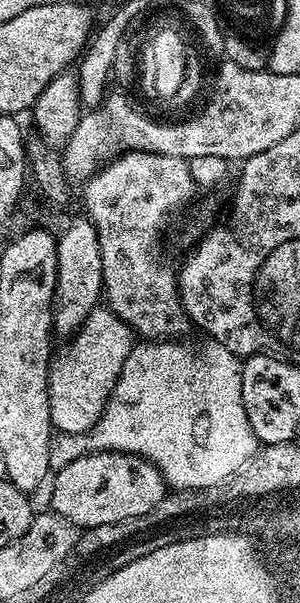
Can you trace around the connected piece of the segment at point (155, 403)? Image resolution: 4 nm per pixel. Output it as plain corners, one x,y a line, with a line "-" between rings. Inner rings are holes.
176,339
172,340
145,340
144,342
134,343
133,349
131,350
131,354
127,354
127,362
123,362
123,370
119,374
119,378
115,382
115,386
113,387
113,393
109,396
109,401
105,404
105,409
103,410
103,414
101,417
97,419
96,424
93,425
92,428
89,429
88,432
79,435
73,436
70,434
61,434
56,437
52,441
51,447
49,449
49,463
53,466
60,466
66,464
67,462
71,462
75,458
79,458
80,456
84,456
87,452
129,452
133,456
141,456
145,460
149,460
157,467
158,471
161,472
162,479
165,480
166,485
170,489
180,490
182,488
196,488
203,489
207,486
213,486
216,483
223,483
227,478
230,478
231,474
235,474
239,470
239,466
243,466
243,462
247,462
250,458
255,455
259,447
259,441
255,433
253,432
253,427
251,426
251,422
247,418
247,414
245,413
245,407
243,406
243,398
241,397
241,365
242,361
235,354
231,354
231,350
227,350
224,348
222,344
215,344
212,342
204,342
205,344
181,344
185,342
178,342

